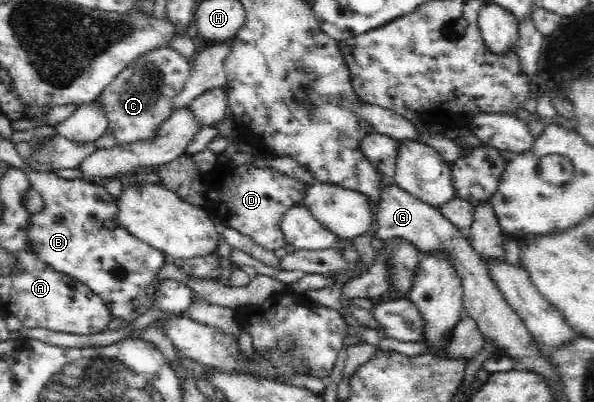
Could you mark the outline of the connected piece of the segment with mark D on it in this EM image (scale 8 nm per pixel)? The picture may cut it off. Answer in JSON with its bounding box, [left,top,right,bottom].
[152,153,308,251]

